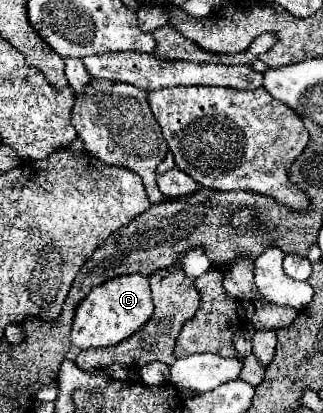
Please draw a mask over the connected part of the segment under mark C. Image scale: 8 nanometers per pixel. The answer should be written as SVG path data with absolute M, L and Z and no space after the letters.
M143 274L117 276L117 278L103 282L97 288L93 288L91 294L77 306L73 330L71 330L71 344L79 346L81 350L113 346L113 344L129 338L149 318L151 318L149 276L143 276Z

